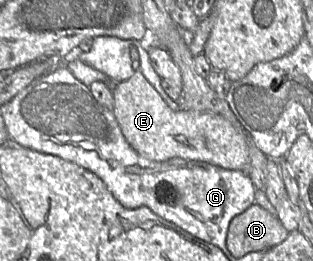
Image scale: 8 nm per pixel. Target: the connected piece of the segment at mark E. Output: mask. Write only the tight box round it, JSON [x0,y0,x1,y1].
[112,73,249,171]

